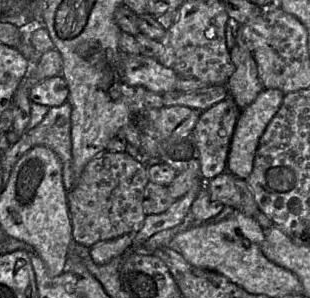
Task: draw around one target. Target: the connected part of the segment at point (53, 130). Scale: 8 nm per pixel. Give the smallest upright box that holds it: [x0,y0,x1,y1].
[28,102,74,192]

